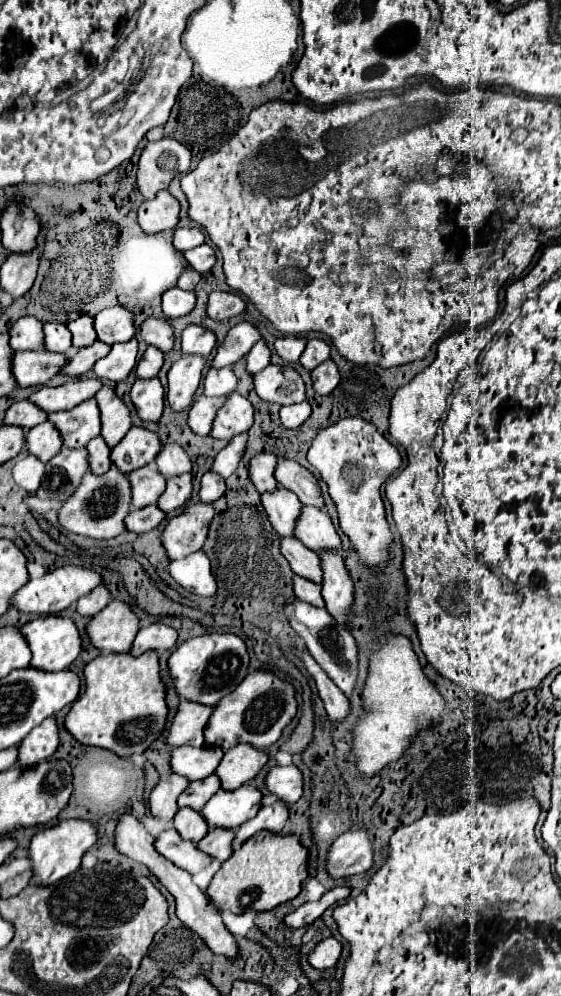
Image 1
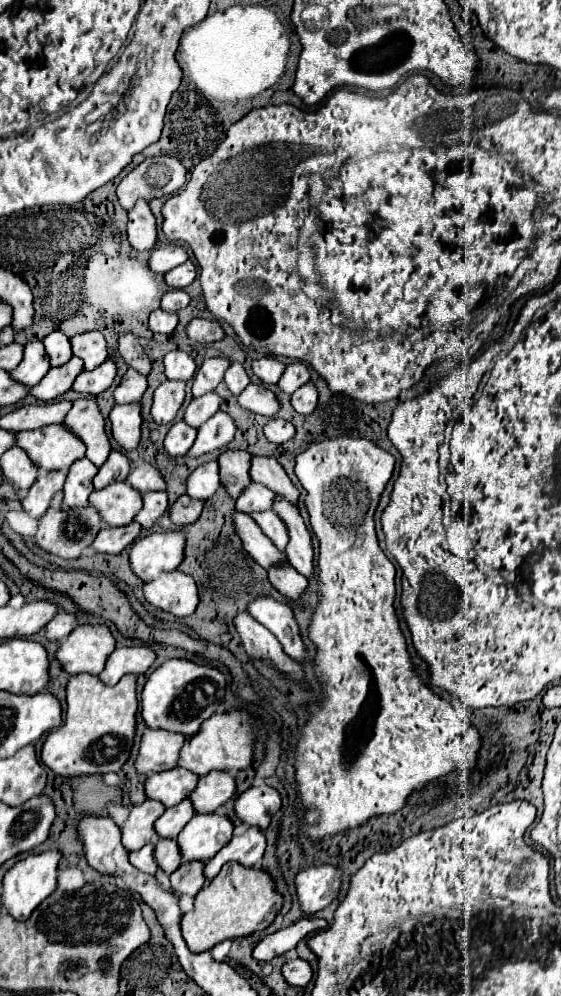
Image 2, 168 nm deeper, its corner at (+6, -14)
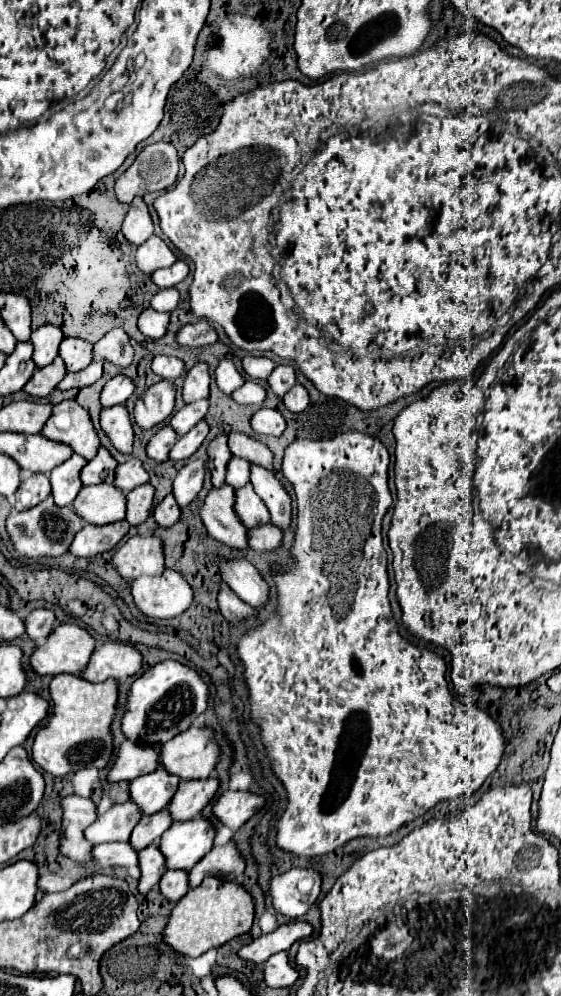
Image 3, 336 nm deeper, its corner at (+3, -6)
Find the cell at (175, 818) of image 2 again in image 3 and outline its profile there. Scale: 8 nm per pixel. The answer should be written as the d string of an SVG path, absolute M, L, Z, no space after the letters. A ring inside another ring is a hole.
M166 810L156 812L152 816L142 816L142 820L134 826L130 834L130 844L138 850L146 848L148 844L154 844L160 840L160 836L170 828L172 818Z

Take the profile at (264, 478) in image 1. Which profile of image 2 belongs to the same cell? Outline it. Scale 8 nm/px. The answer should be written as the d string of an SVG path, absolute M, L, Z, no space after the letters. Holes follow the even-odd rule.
M229 450L223 452L219 458L221 484L233 498L239 498L239 492L243 492L243 488L247 488L249 482L253 482L249 470L251 470L251 454L245 450Z

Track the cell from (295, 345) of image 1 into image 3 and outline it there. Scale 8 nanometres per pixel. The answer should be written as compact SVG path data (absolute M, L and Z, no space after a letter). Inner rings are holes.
M246 354L242 358L242 370L248 374L248 378L252 380L266 380L270 376L270 372L274 370L274 362L270 358L264 356L254 356L254 354Z

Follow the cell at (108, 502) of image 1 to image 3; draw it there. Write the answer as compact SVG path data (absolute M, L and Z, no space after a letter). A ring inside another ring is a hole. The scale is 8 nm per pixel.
M48 496L42 504L24 510L24 512L12 512L6 518L6 532L10 536L10 542L16 550L16 558L42 558L42 556L62 556L68 552L70 542L74 540L74 534L82 530L84 522L78 518L78 514L66 506L60 508L52 502L52 496Z

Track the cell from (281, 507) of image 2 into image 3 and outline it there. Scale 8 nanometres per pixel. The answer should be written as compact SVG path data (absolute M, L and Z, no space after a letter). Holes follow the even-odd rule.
M258 464L250 466L250 482L254 486L254 492L266 504L266 508L270 512L270 522L282 530L288 528L292 498L284 490L284 486L274 478L274 474L268 468L262 468Z

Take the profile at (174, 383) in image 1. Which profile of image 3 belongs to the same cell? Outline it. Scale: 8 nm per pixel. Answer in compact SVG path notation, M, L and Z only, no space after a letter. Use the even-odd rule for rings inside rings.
M168 380L152 384L134 404L134 424L142 430L148 430L170 418L174 410L174 396L176 390Z

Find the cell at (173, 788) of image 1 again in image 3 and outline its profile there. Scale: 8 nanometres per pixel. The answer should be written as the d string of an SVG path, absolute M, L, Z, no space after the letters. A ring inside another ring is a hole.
M132 802L116 804L106 814L98 816L98 820L94 824L90 824L90 828L86 828L84 836L90 844L126 842L132 828L136 826L136 822L140 818L142 818L142 814L138 812L136 804L132 804Z

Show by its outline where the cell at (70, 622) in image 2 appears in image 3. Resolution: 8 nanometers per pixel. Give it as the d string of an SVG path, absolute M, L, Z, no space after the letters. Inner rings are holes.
M32 610L26 618L26 634L34 644L44 644L44 640L48 638L50 630L54 628L54 612L50 610Z

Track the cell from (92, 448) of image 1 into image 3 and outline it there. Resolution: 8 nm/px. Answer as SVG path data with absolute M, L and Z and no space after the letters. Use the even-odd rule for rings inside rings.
M72 454L64 464L56 466L50 472L50 486L52 486L52 496L54 504L58 506L70 506L76 494L82 488L80 482L80 470L86 464L86 460L78 454Z

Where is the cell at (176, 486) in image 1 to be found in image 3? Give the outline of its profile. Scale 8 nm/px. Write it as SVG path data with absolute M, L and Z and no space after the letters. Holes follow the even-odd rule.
M142 484L126 494L126 522L130 526L142 524L152 512L154 488L150 484Z

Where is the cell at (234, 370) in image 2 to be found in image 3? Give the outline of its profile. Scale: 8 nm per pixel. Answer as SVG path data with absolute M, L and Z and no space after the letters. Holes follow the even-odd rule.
M220 360L216 370L214 370L214 378L216 378L216 384L218 388L224 392L224 394L232 394L242 382L242 374L236 370L234 362L232 360Z

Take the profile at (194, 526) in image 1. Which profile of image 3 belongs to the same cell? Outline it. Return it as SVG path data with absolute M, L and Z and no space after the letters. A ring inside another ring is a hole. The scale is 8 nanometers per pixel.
M152 534L132 536L112 556L112 568L124 578L134 580L144 574L158 576L164 570L162 542Z

